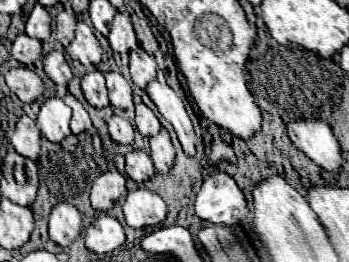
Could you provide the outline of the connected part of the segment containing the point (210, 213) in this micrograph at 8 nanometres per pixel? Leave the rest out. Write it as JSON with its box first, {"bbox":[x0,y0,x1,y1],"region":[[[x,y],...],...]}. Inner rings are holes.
{"bbox":[194,171,248,225],"region":[[[224,171],[204,179],[196,195],[194,209],[200,219],[216,225],[234,225],[248,215],[248,203],[242,189]]]}

